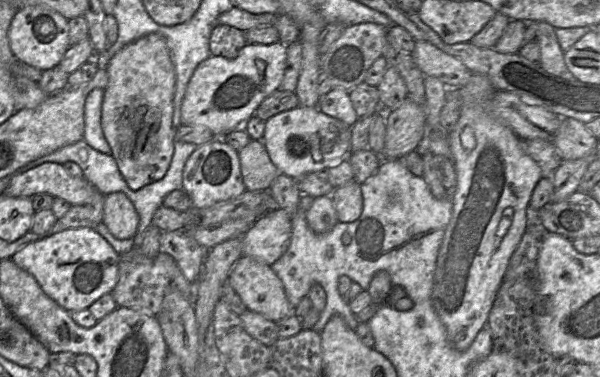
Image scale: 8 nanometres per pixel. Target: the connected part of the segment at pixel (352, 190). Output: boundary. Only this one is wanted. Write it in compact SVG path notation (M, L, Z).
M349 182L335 188L331 194L339 222L350 223L357 220L363 211L361 184Z

